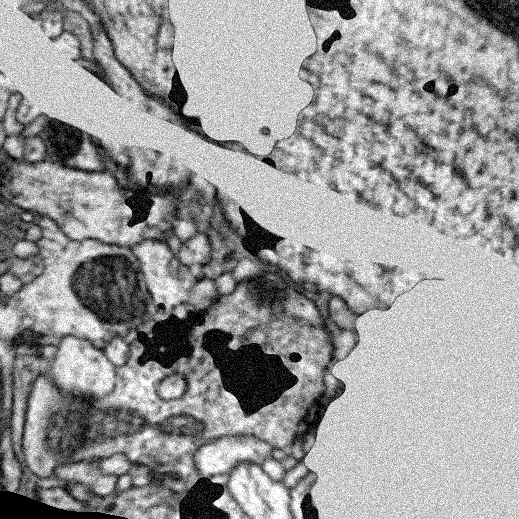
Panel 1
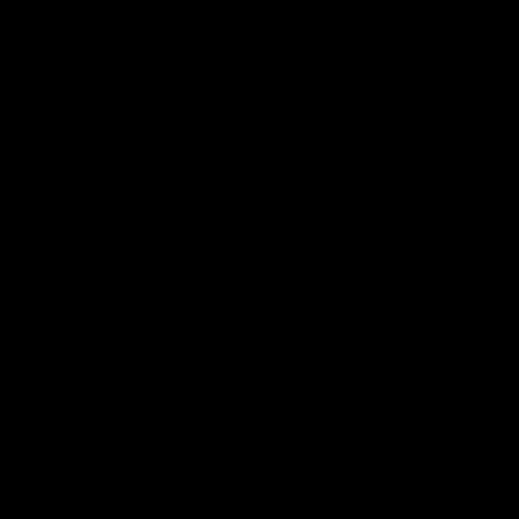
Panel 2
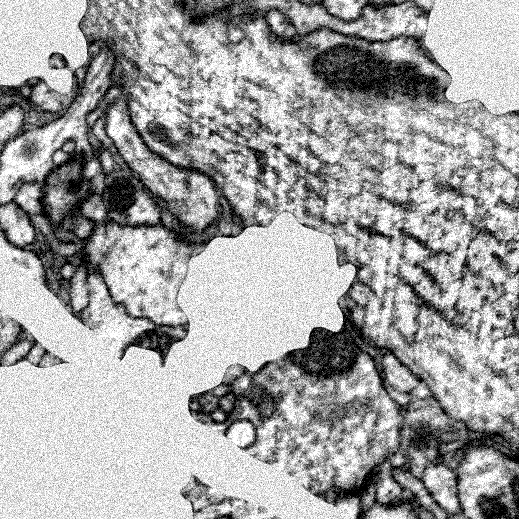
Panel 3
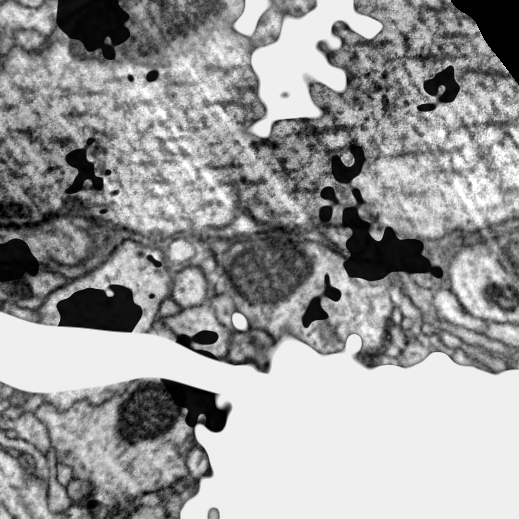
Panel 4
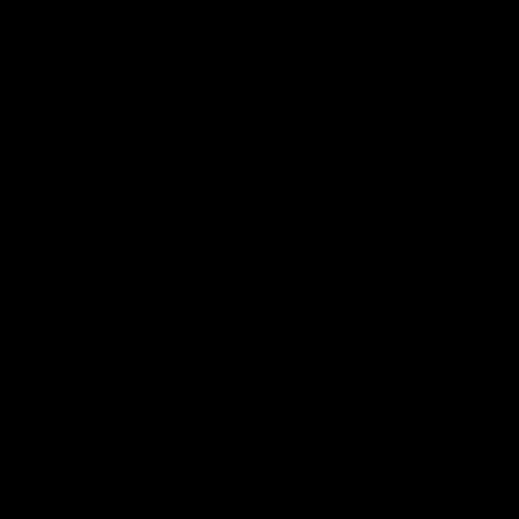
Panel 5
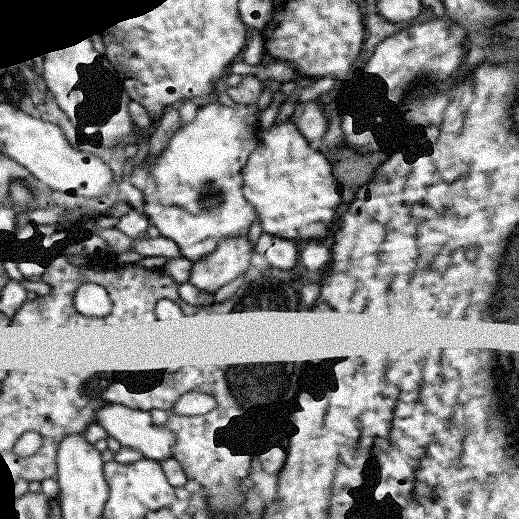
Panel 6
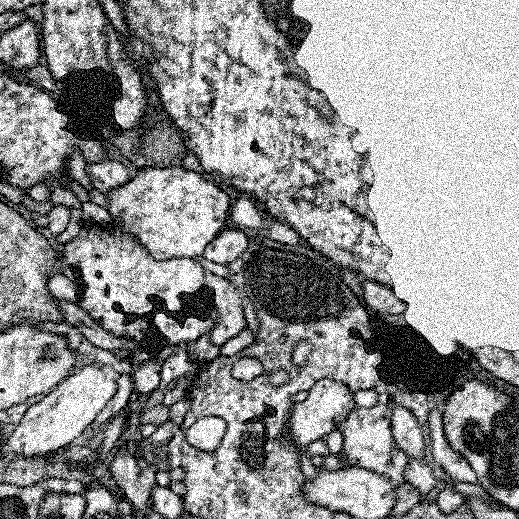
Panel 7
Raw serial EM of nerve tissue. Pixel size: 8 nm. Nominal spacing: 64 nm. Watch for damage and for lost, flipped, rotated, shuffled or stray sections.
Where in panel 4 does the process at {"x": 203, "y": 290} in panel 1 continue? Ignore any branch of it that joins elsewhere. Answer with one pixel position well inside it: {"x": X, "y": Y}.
{"x": 224, "y": 307}

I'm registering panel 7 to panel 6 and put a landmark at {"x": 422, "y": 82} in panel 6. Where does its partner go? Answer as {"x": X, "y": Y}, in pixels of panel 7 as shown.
{"x": 100, "y": 48}

